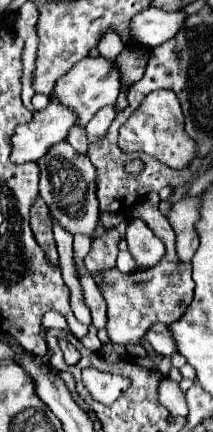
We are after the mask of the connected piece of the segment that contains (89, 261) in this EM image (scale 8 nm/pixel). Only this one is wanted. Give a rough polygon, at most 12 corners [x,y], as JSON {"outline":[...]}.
{"outline":[[115,229],[93,239],[85,257],[89,271],[115,267],[119,233]]}

